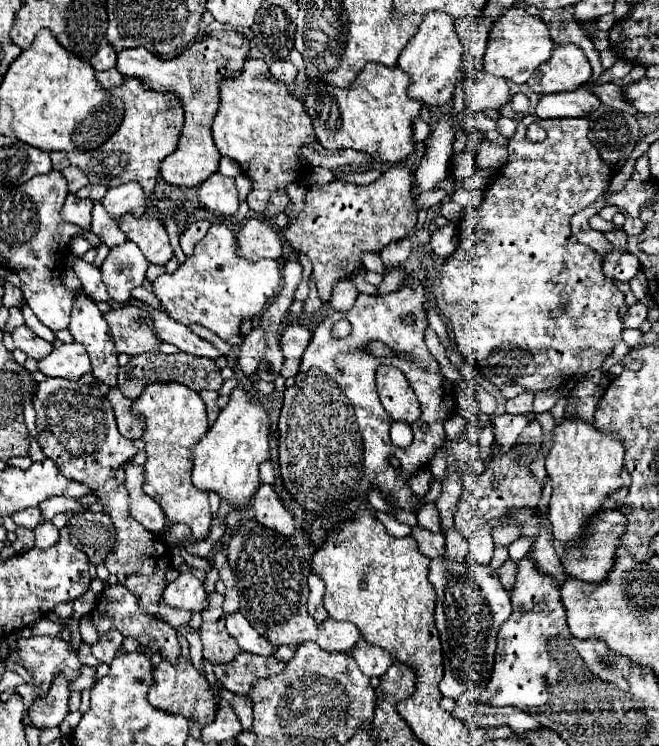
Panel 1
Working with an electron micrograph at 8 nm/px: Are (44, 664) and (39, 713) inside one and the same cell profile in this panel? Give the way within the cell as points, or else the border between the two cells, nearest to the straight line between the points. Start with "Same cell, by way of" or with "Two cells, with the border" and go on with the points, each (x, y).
Two cells, with the border (35, 702), (46, 697), (51, 684), (59, 674), (64, 674), (64, 677), (71, 682)

